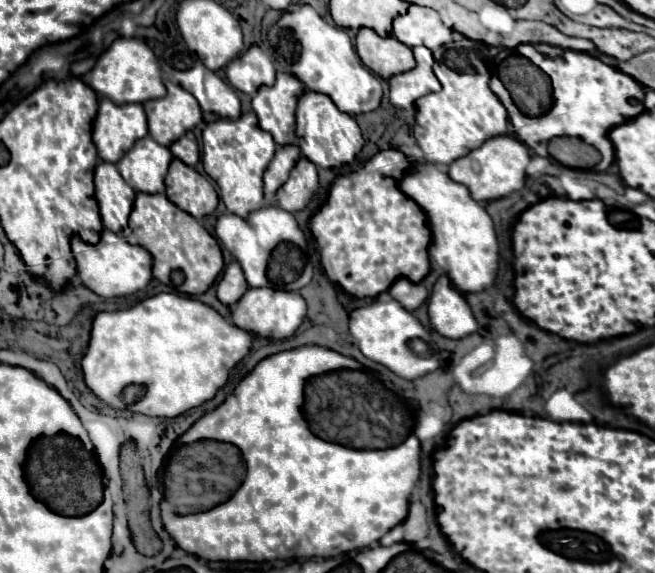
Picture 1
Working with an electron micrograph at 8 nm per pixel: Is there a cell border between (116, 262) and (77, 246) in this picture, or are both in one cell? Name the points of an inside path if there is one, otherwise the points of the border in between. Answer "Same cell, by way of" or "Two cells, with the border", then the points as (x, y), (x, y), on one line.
Same cell, by way of (105, 265)

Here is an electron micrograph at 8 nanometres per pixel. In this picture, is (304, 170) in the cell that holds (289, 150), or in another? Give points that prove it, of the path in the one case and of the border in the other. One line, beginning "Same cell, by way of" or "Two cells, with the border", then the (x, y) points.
Two cells, with the border (275, 205), (277, 191), (287, 181), (291, 171), (302, 156)

